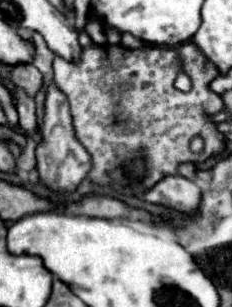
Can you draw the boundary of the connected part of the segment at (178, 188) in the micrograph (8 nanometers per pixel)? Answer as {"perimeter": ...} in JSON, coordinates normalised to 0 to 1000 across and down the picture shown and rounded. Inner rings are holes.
{"perimeter":[[[720,570],[677,603],[616,629],[616,648],[685,668],[746,674],[789,694],[832,694],[849,681],[849,648],[866,642],[866,616],[780,570]]]}

